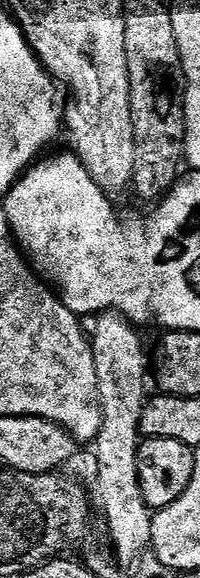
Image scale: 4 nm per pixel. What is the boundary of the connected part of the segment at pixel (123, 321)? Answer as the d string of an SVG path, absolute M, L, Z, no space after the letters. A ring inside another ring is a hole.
M105 311L102 312L94 320L95 332L90 332L89 338L91 340L91 348L93 349L93 365L97 369L97 389L99 390L99 404L101 405L101 413L103 414L103 420L101 421L101 429L97 433L97 437L93 440L93 448L95 447L95 479L99 482L99 503L97 499L97 507L101 512L102 518L108 523L109 533L112 534L112 543L118 554L120 560L129 561L134 560L140 553L148 550L151 547L151 520L153 518L153 508L145 501L145 497L141 493L141 477L137 477L137 453L139 452L139 444L141 442L141 436L139 434L139 422L141 421L141 413L143 412L143 406L147 403L149 398L149 390L147 391L147 375L149 379L149 351L143 348L143 343L139 340L136 324L130 323L124 315L120 315L117 311Z

